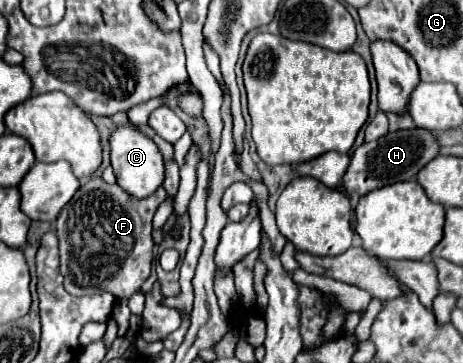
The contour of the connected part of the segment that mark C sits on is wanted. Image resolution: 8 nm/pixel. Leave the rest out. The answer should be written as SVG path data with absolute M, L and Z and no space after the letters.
M132 124L118 126L112 132L110 160L112 160L112 168L114 168L114 174L116 174L118 186L134 198L152 196L164 182L164 158L162 158L158 146L148 136L138 132Z

